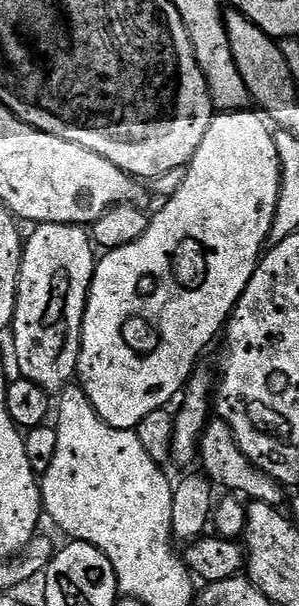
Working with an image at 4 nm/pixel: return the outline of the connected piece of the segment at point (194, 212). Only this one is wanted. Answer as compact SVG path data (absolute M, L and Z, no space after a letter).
M251 109L220 112L215 115L206 128L206 136L202 136L202 144L198 144L198 152L194 152L190 169L182 186L169 197L164 207L155 215L151 215L148 230L138 240L126 244L117 250L107 251L96 263L96 274L92 278L92 286L88 290L88 303L84 309L84 323L80 333L80 359L76 365L78 385L84 389L94 412L106 424L119 430L135 430L136 425L150 412L165 409L172 397L179 395L187 386L197 365L196 357L212 342L216 333L225 329L232 316L236 301L250 284L256 271L256 264L262 257L262 251L269 241L271 222L274 220L275 206L278 204L280 192L281 170L278 151L275 148L273 131L263 122L265 119L259 113L251 114Z

